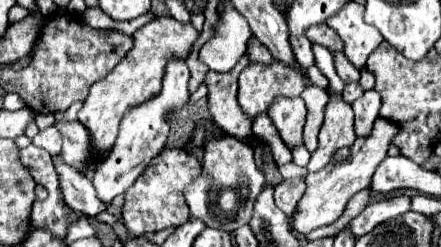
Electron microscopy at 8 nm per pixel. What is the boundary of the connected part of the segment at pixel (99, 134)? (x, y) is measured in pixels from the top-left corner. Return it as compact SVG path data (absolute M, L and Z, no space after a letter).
M154 18L146 26L142 26L138 32L134 32L134 46L128 52L126 58L122 58L114 70L108 74L108 78L92 84L90 94L78 112L78 122L84 124L84 128L90 134L90 146L94 152L92 166L96 166L102 158L104 152L112 150L116 134L118 134L118 124L124 118L124 114L154 96L160 94L162 90L162 76L164 76L164 66L168 64L168 58L184 58L188 56L192 44L198 38L198 32L194 30L192 24L182 24L174 18Z

